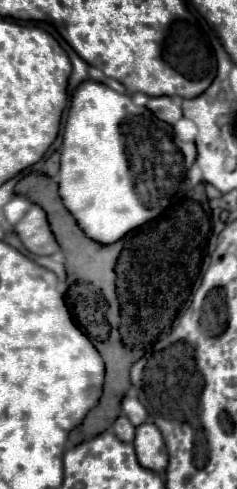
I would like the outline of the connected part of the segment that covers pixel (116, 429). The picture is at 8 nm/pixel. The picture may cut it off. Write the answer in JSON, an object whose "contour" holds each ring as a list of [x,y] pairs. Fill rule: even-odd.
{"contour":[[[120,416],[114,424],[112,424],[112,432],[122,440],[122,442],[132,442],[134,440],[134,426],[128,422],[126,416]]]}

